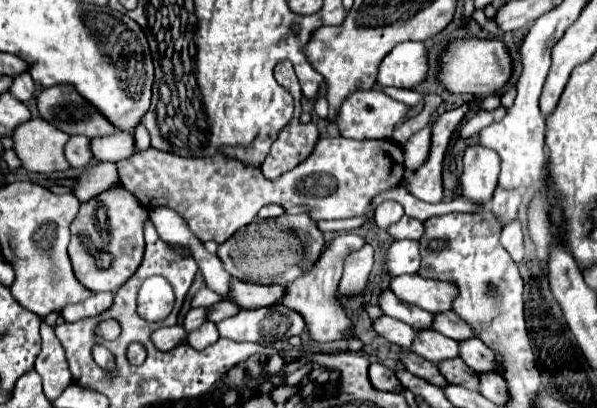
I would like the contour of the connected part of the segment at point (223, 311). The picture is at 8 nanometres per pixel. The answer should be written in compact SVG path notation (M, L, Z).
M218 301L218 303L214 303L212 307L208 307L206 317L208 317L208 321L218 323L218 321L230 317L230 315L236 313L236 311L240 311L240 307L238 307L236 303L230 303L230 301Z

